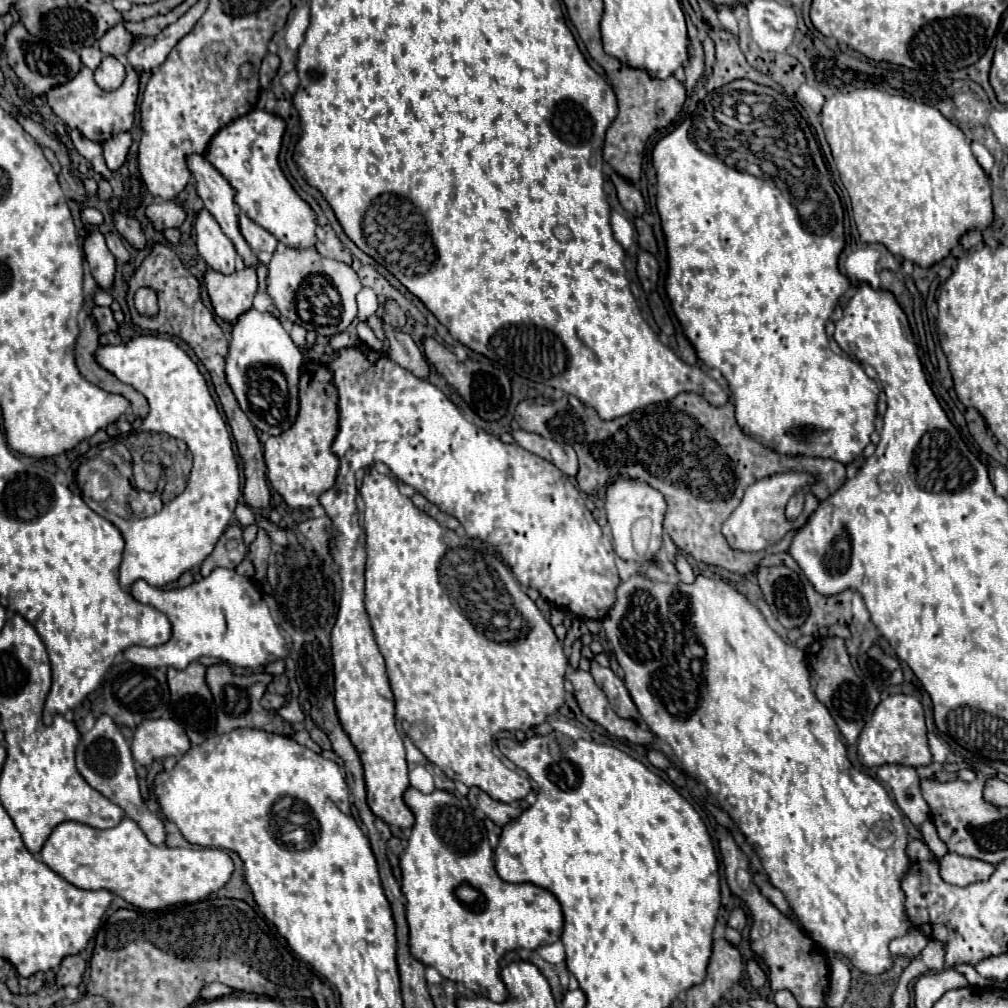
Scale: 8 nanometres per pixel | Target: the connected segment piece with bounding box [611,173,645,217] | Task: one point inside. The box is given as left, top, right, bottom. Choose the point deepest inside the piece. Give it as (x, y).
(628, 193)

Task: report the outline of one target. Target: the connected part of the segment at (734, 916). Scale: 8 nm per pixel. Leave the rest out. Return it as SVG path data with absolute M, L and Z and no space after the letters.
M735 907L735 909L731 911L731 915L729 915L727 925L733 927L733 929L737 929L737 931L743 931L743 927L747 925L747 915L745 915L745 911L743 911L741 907Z

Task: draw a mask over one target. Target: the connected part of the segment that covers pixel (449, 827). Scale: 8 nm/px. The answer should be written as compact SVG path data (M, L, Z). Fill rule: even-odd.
M413 787L405 791L403 801L415 815L411 837L399 859L403 873L401 891L407 899L405 909L411 953L421 963L435 967L445 979L463 983L475 995L497 1003L505 1001L507 989L497 975L499 959L515 947L537 949L541 945L555 943L563 931L563 913L559 901L543 887L535 887L533 883L507 883L497 875L485 825L475 817L475 811L469 803L447 791L421 793Z

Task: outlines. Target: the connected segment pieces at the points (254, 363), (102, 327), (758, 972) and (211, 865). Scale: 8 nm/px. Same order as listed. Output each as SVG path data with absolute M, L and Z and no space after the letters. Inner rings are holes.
M251 307L231 325L229 353L225 359L227 383L243 413L263 435L279 435L293 425L299 411L297 383L301 363L301 349L291 341L275 315Z
M95 307L93 309L93 317L97 321L97 327L101 333L109 333L109 331L115 331L117 329L117 323L113 319L113 313L109 307Z
M749 959L749 961L747 961L747 973L749 973L749 979L751 979L753 987L761 987L761 985L767 981L765 971L761 969L761 965L759 965L755 959Z
M123 817L119 825L105 829L105 831L93 829L83 823L65 821L53 829L39 857L49 869L53 869L57 875L61 875L71 885L79 889L87 889L87 891L107 889L143 911L159 911L159 909L167 909L177 903L197 903L209 893L219 891L233 873L233 861L225 851L221 849L171 849L167 845L153 845L147 841L139 825L129 817Z

